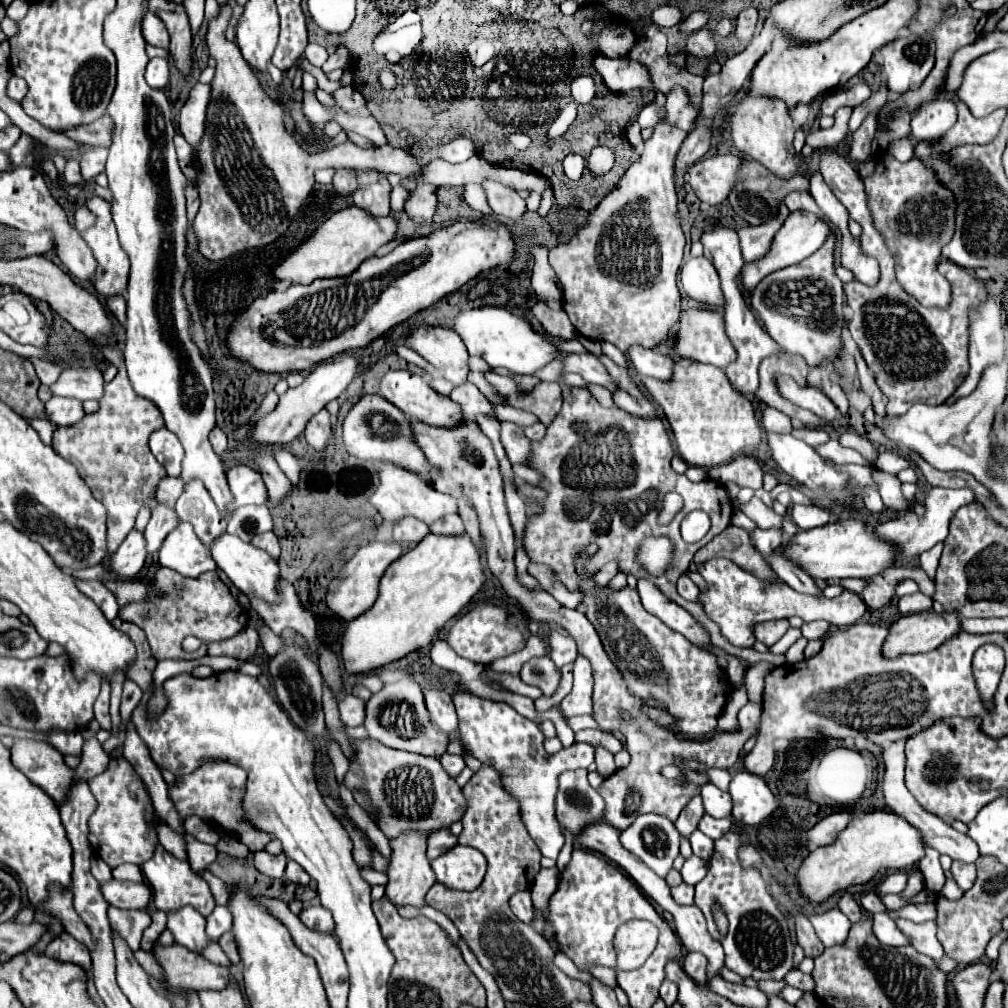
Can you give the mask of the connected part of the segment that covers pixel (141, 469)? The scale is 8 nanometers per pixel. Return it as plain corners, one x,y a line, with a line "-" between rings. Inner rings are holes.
102,343
100,349
104,357
118,367
118,375
104,387
98,413
86,415
80,423
68,427
56,427
54,451
76,465
80,477
90,485
94,497
104,503
108,511
108,553
104,557
104,563
108,563
110,555
132,531
140,507
156,507
154,493
160,479
166,477
166,471
148,449
150,433
164,427
160,409
152,401
134,393
126,375
122,351
110,343

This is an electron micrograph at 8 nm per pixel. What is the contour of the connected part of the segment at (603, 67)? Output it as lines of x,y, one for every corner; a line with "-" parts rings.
594,55
592,65
602,75
606,87
612,93
626,93
632,89
654,89
648,81
650,77
646,75
646,69
642,69
636,61
622,61

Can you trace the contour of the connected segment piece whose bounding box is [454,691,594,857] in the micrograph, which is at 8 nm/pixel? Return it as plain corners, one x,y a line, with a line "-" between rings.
454,693
454,705
460,719
460,733
464,747
480,759
484,765
492,765
500,777
504,789
518,799
522,821
530,837
538,843
544,857
558,857
564,837
554,815
554,797
558,789
558,773
566,769
588,767
594,763
594,747
588,743
574,743
556,755
548,755
542,747
542,731
538,725
520,713
516,713
508,703
496,703
472,693

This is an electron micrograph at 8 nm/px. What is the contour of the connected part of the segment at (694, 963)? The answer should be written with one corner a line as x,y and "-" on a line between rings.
686,953
682,967
698,985
706,985
706,957
702,953

